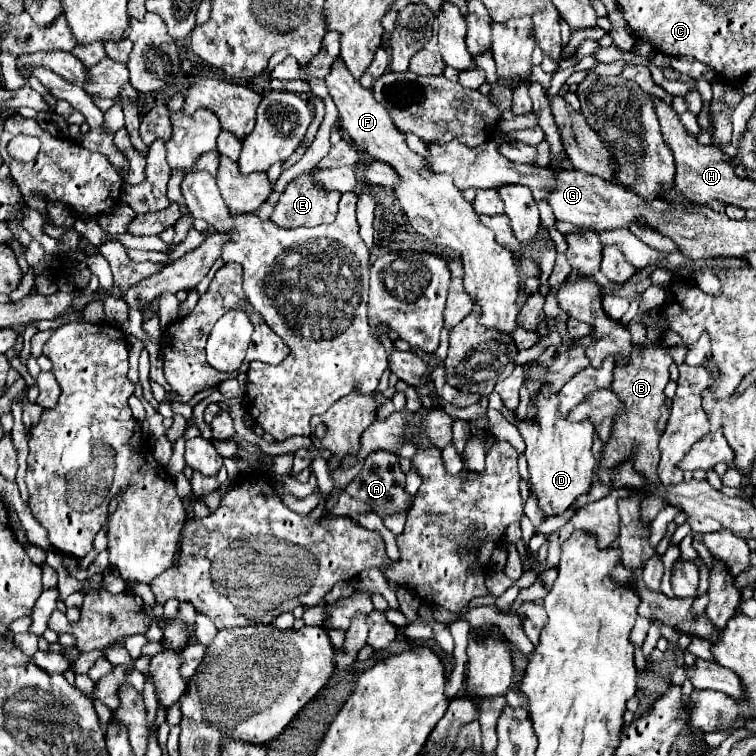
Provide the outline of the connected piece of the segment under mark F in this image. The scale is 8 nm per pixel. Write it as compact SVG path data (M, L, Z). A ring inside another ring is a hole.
M335 58L325 80L329 94L337 104L341 126L347 130L351 140L371 158L391 164L403 178L403 184L395 190L395 194L415 232L461 254L465 268L465 290L477 298L477 304L481 306L481 324L487 328L501 328L501 332L511 334L517 326L519 314L519 308L515 306L519 266L513 252L495 242L495 234L481 224L477 212L469 202L465 202L449 174L431 172L427 164L423 164L423 158L407 148L405 136L393 124L387 108L373 98L369 88L361 86L341 58ZM433 192L437 192L437 196Z

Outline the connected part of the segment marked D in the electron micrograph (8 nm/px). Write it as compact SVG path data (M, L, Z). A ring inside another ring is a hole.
M543 384L539 392L531 398L529 404L529 418L525 424L519 424L519 432L525 440L525 456L529 464L529 474L533 482L533 492L539 498L539 506L547 516L561 514L569 508L577 496L589 492L595 458L591 454L595 426L591 426L589 418L579 422L569 422L567 418L559 416L559 396L551 392L549 384Z

